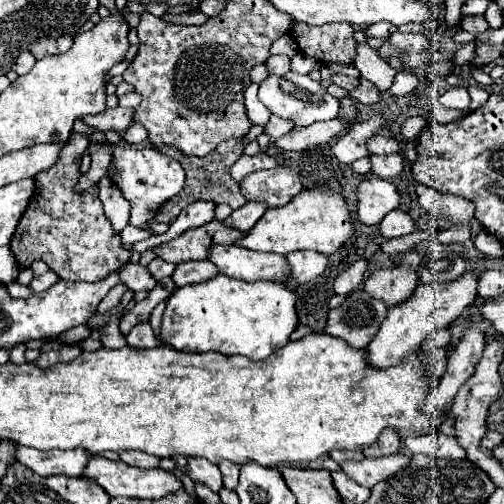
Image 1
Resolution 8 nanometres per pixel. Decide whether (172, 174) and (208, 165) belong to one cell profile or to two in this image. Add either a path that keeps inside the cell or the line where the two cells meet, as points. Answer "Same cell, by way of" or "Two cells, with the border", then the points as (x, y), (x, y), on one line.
Two cells, with the border (158, 147), (160, 151), (168, 154), (171, 158), (176, 158), (186, 172), (186, 182), (181, 192), (170, 202), (167, 202), (159, 212)

